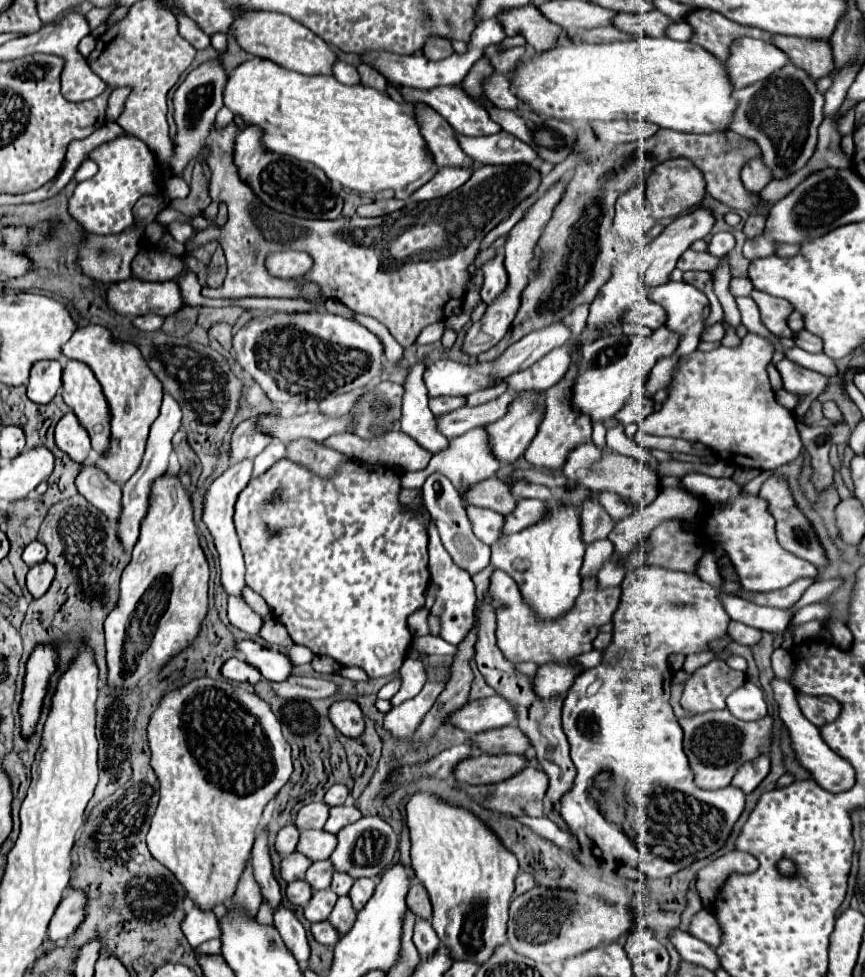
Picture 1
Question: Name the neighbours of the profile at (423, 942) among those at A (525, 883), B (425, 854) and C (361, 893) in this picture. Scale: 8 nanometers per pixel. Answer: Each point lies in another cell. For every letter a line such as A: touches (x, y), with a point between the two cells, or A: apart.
A: apart
B: touches (435, 931)
C: apart

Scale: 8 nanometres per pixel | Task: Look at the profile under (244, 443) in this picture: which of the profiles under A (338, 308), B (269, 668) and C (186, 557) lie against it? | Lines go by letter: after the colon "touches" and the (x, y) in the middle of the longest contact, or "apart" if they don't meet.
A: apart
B: apart
C: apart

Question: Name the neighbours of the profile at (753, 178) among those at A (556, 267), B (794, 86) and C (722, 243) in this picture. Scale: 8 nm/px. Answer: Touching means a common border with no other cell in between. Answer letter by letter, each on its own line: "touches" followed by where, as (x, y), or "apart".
A: touches (742, 180)
B: touches (767, 167)
C: apart

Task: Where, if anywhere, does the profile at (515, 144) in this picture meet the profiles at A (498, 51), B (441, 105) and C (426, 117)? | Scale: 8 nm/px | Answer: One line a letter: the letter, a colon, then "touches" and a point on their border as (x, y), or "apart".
A: apart
B: touches (479, 135)
C: touches (465, 152)

